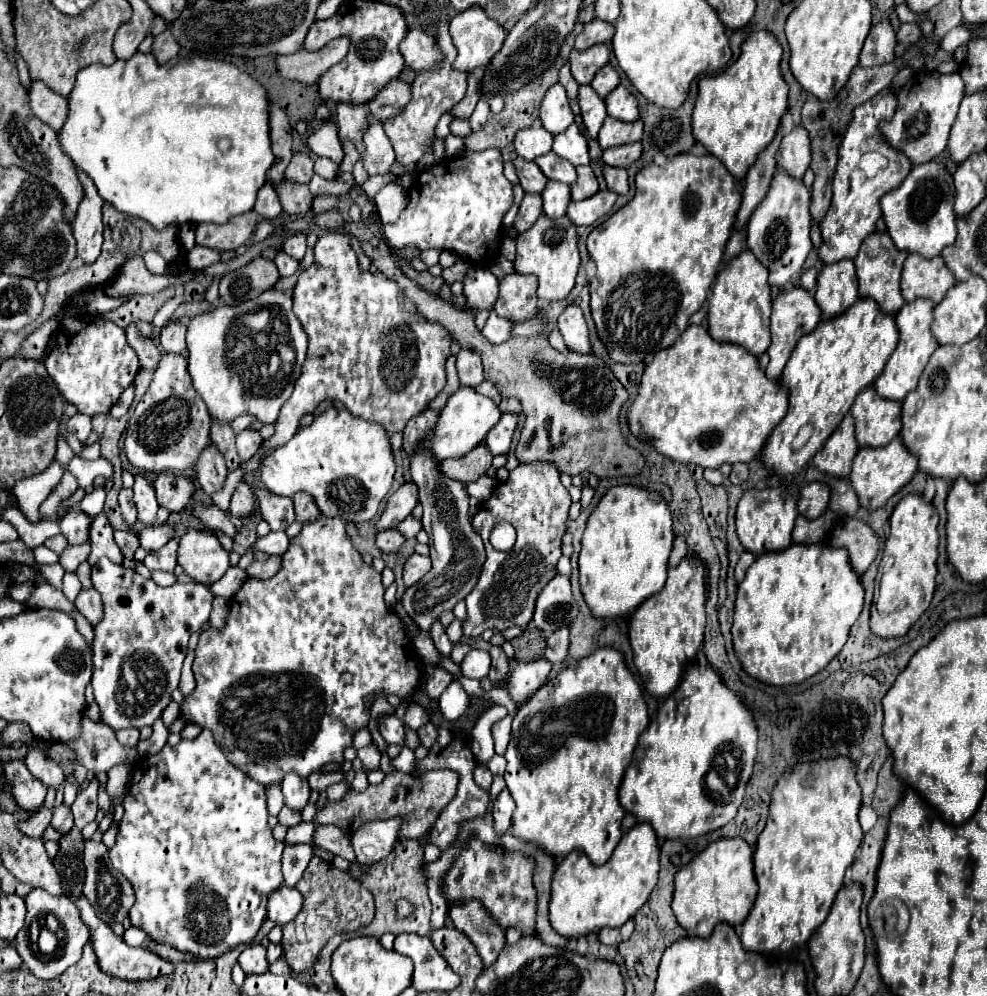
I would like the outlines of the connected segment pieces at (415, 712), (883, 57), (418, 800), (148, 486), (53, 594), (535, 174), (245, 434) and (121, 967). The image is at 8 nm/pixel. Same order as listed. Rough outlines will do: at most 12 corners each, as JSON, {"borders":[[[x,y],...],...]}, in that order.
{"borders":[[[413,702],[407,708],[403,722],[419,730],[429,722],[421,704]],[[883,18],[859,56],[861,66],[895,60],[895,32]],[[457,772],[387,774],[327,802],[315,824],[345,834],[401,818],[399,838],[423,838],[457,792]],[[151,480],[133,484],[139,522],[155,524],[159,504]],[[37,582],[29,608],[57,608],[77,614],[61,590]],[[515,158],[519,184],[529,194],[543,192],[547,178],[525,158]],[[257,430],[237,434],[241,460],[249,460],[261,446]],[[77,898],[103,972],[147,980],[171,962],[147,946],[129,946]]]}

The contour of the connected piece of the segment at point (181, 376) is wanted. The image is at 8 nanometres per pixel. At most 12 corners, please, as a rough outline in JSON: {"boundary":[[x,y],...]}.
{"boundary":[[165,354],[129,418],[141,472],[195,468],[211,416],[187,358]]}

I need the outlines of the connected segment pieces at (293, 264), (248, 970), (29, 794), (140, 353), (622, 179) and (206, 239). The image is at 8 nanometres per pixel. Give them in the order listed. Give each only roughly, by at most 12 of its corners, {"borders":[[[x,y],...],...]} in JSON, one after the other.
{"borders":[[[283,250],[277,254],[275,264],[281,276],[291,276],[299,268],[299,260]],[[249,944],[241,952],[245,974],[265,974],[269,962],[263,944]],[[23,760],[3,762],[23,810],[43,804],[47,786]],[[129,324],[127,340],[141,368],[155,370],[161,350],[155,340]],[[605,164],[607,188],[615,194],[629,192],[627,170]],[[257,212],[227,224],[199,224],[197,246],[219,252],[247,244],[257,226]]]}

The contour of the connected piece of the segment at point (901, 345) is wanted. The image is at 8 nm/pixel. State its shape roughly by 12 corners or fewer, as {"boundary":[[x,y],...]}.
{"boundary":[[931,300],[907,302],[897,314],[897,348],[875,378],[895,402],[915,390],[939,346],[931,336]]}

